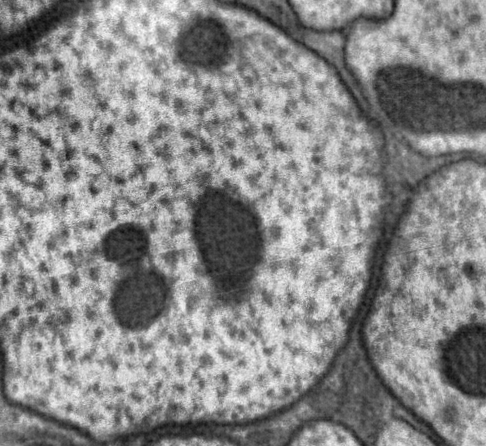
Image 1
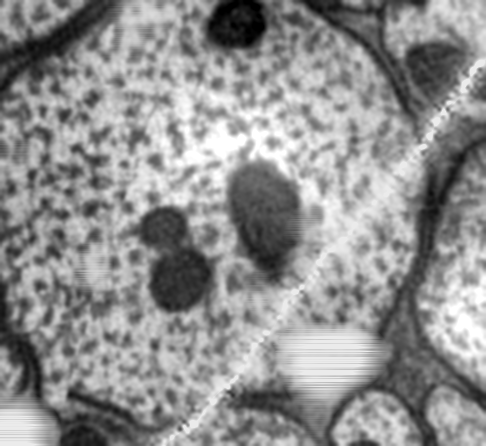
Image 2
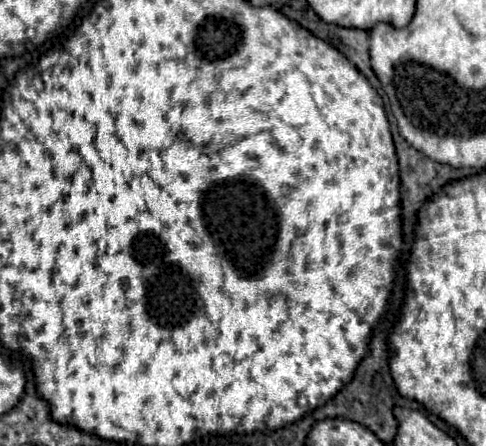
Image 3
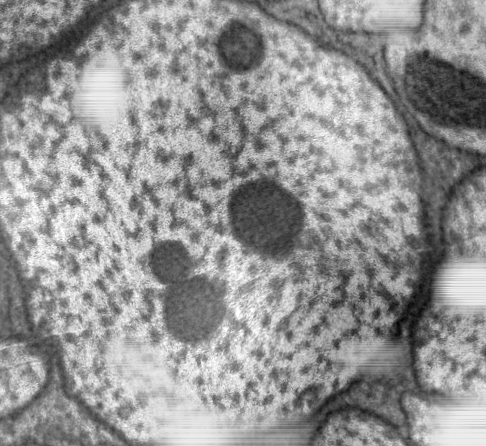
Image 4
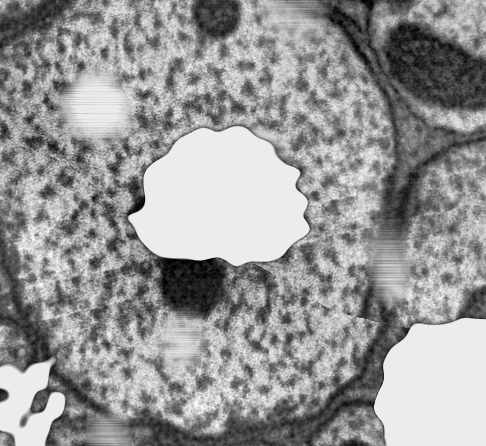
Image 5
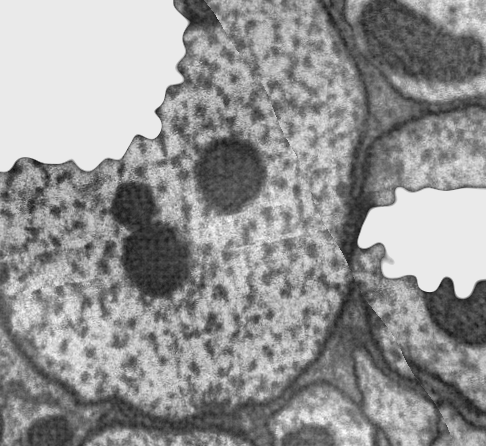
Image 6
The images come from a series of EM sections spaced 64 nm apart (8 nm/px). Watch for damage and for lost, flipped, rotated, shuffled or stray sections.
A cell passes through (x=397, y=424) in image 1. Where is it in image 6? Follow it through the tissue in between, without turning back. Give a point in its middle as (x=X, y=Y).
(x=410, y=420)

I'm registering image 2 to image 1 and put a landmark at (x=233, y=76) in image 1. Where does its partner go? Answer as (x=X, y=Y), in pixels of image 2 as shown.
(x=271, y=58)

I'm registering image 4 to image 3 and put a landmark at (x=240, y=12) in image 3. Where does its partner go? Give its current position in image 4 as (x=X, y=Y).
(x=263, y=24)

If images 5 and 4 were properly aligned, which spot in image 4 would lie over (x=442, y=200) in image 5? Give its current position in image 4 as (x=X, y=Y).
(x=473, y=225)

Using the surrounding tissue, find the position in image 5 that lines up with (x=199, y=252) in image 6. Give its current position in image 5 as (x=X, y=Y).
(x=234, y=271)

